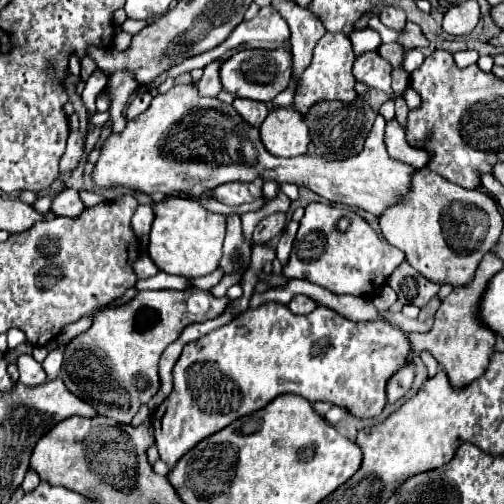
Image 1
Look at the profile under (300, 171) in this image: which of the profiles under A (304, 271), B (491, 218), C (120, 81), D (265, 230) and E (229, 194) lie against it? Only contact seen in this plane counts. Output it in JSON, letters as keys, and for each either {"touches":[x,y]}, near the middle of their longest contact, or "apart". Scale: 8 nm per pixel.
{"A":{"touches":[340,205]},"B":{"touches":[402,196]},"C":{"touches":[122,130]},"D":"apart","E":{"touches":[239,182]}}

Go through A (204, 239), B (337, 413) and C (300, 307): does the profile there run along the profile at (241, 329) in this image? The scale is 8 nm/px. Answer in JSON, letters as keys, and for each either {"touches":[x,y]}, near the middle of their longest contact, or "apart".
{"A":"apart","B":{"touches":[343,408]},"C":{"touches":[300,314]}}

